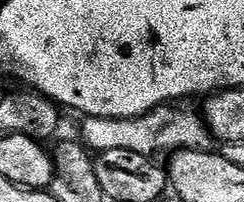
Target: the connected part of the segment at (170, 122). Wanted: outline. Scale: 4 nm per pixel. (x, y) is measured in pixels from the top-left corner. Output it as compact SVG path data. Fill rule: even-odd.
M159 106L142 116L123 120L87 116L81 122L83 123L81 143L94 154L104 150L132 150L136 154L153 157L154 152L169 154L197 148L206 150L212 144L210 129L207 128L206 121L197 111L185 112L182 106Z

